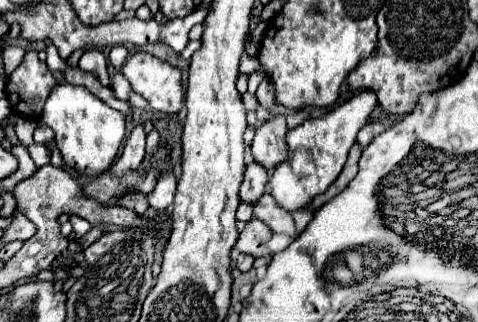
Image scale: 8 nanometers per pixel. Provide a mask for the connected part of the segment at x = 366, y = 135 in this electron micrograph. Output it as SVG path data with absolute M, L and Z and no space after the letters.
M369 121L369 123L359 131L357 141L361 143L361 147L365 147L365 145L367 145L375 135L379 135L383 129L385 129L385 127L383 127L383 123L373 123L373 121Z

